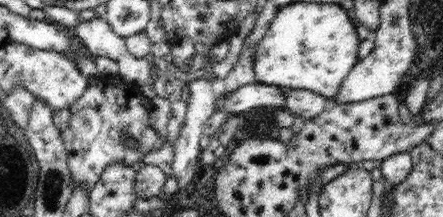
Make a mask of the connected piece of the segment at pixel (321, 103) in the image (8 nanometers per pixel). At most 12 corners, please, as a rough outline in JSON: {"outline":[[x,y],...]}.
{"outline":[[307,89],[287,91],[286,110],[295,117],[315,120],[332,105]]}

